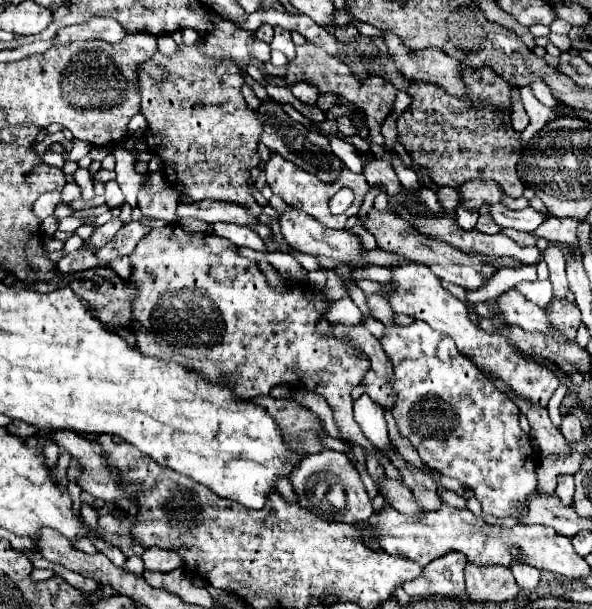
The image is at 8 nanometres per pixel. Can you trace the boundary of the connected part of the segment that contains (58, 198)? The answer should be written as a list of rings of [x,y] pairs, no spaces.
[[[62,190],[46,192],[46,194],[42,194],[42,196],[34,202],[34,214],[36,214],[40,220],[44,220],[44,218],[48,218],[48,216],[54,212],[54,208],[56,208],[60,202],[62,202]]]

